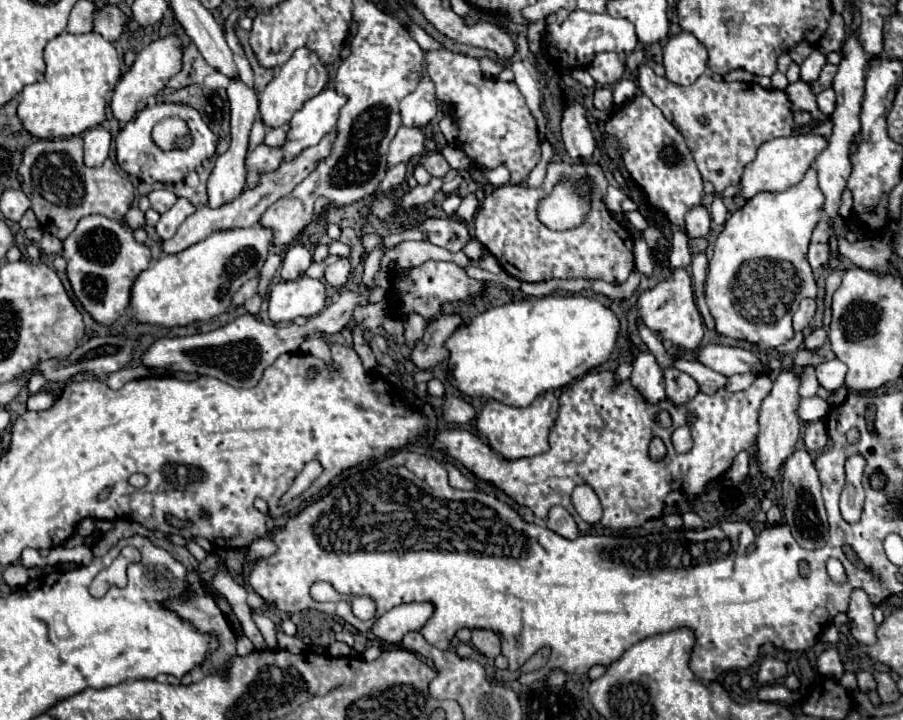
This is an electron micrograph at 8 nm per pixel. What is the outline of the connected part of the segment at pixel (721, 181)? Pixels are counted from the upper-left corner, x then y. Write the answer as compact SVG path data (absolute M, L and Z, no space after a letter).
M649 64L641 66L637 82L641 92L681 132L701 178L715 186L711 220L715 228L721 228L727 218L727 208L721 202L723 190L741 180L743 168L755 160L755 152L763 142L793 136L795 122L787 94L781 90L765 90L755 82L717 82L707 74L699 76L691 86L679 86L671 84L663 76L657 76Z

